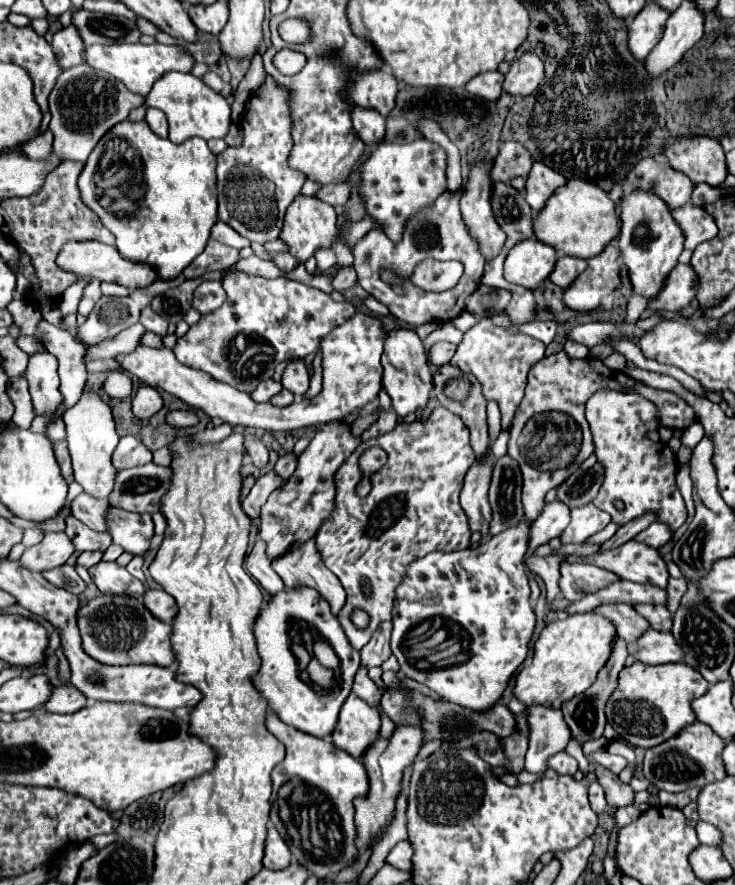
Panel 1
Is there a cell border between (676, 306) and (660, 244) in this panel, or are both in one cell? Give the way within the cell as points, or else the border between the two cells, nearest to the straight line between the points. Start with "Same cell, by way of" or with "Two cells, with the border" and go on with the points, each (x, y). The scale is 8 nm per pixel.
Two cells, with the border (648, 299), (656, 297), (660, 293), (661, 287), (664, 286), (668, 274), (679, 263)

